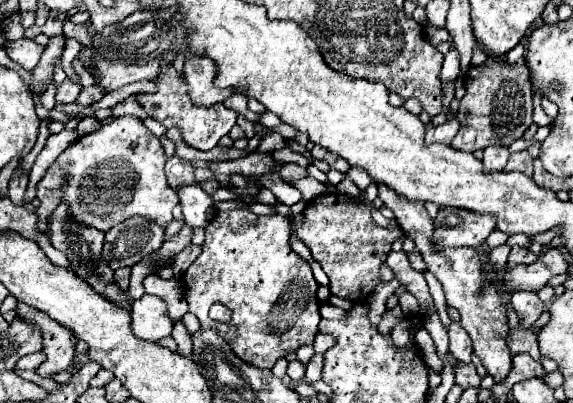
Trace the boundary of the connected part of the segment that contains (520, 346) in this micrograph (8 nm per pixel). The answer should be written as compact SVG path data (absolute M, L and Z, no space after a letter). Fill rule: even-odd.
M518 326L518 330L508 334L508 348L512 350L512 354L528 352L536 362L540 362L538 342L536 342L536 334L532 330L524 330Z

